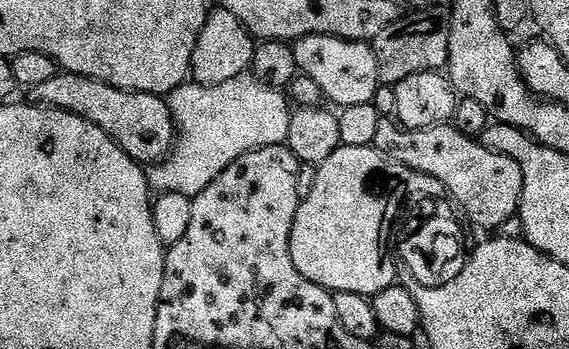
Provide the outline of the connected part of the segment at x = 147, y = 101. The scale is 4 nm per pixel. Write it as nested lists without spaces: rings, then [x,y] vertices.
[[[60,71],[49,82],[30,89],[30,103],[41,104],[45,108],[60,108],[77,114],[93,126],[101,126],[109,138],[113,138],[138,164],[154,166],[166,160],[175,147],[177,129],[171,108],[162,96],[148,92],[134,92],[94,80],[88,76],[78,76],[72,72]]]

